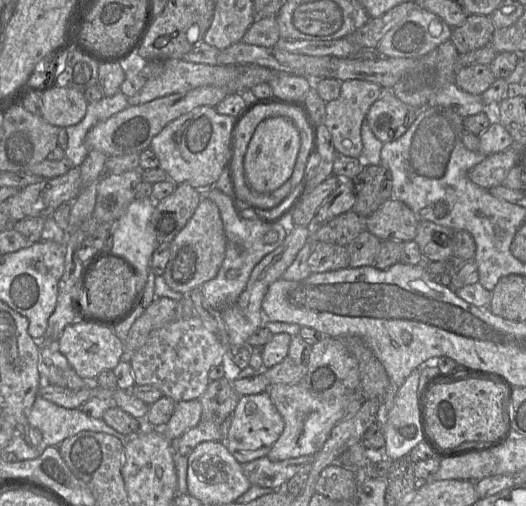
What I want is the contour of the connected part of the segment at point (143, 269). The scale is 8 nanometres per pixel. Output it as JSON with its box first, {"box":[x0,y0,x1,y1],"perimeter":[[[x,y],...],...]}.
{"box":[111,198,158,286],"perimeter":[[[135,198],[124,214],[111,224],[111,251],[129,261],[134,267],[139,286],[148,279],[151,259],[158,243],[152,225],[155,201]]]}

